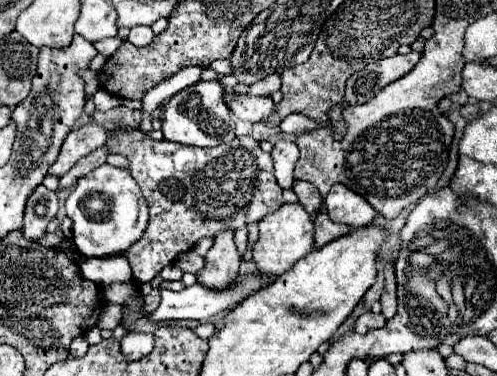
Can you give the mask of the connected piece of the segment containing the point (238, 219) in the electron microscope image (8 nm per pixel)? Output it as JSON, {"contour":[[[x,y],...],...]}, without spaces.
{"contour":[[[131,129],[107,139],[107,145],[111,153],[129,157],[131,175],[149,205],[147,229],[127,251],[135,281],[139,283],[157,277],[165,265],[173,263],[179,253],[193,249],[199,239],[213,239],[223,229],[237,231],[239,227],[259,223],[265,215],[275,213],[283,205],[283,189],[273,177],[271,155],[249,135],[203,149],[165,139],[153,141],[139,129]]]}

